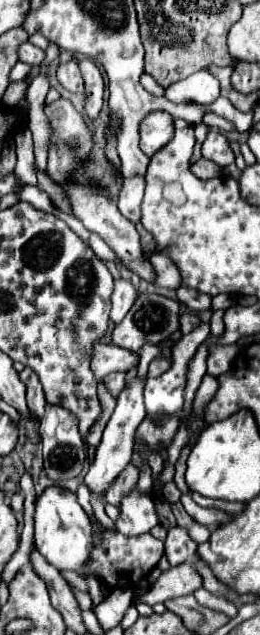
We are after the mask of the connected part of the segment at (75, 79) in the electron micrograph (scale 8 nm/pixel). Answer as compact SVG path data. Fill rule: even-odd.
M71 59L67 63L59 63L57 79L71 93L83 93L83 89L85 89L83 77L81 77L81 71L79 71L79 63L75 59Z

